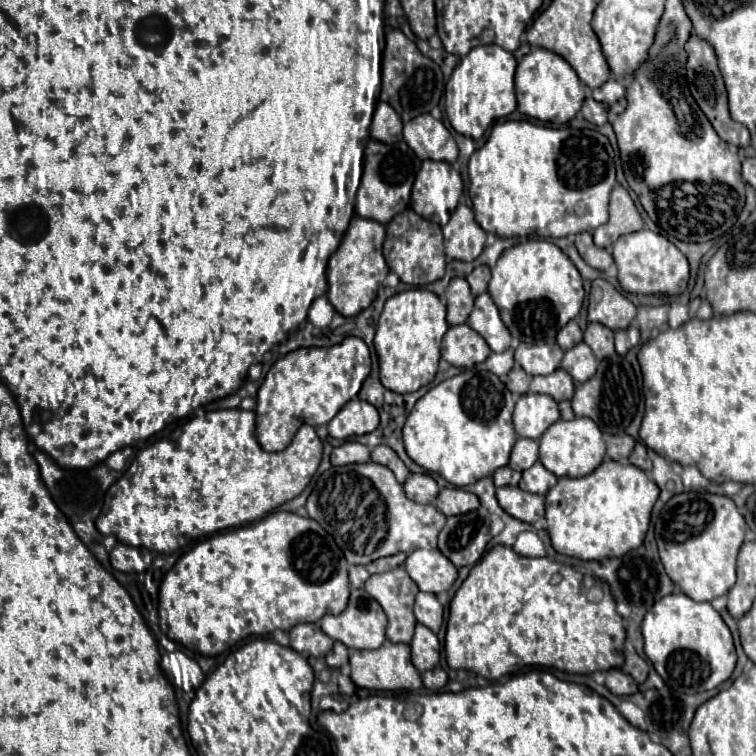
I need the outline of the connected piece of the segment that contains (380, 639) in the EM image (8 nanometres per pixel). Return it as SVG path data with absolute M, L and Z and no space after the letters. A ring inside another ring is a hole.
M351 589L347 609L339 615L325 615L319 627L349 649L375 649L385 643L387 617L365 589Z

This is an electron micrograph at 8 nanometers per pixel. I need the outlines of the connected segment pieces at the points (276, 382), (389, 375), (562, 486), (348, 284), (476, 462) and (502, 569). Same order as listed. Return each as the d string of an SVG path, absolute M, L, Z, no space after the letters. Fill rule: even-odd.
M345 337L333 347L295 349L273 363L257 393L257 441L265 451L283 451L303 425L327 425L351 401L371 369L369 347L359 337Z
M409 289L389 297L375 333L381 383L395 393L413 393L433 381L441 357L441 339L447 329L445 305L435 293Z
M605 459L591 475L577 479L559 477L545 495L545 519L551 543L557 553L585 561L625 555L639 547L641 537L645 539L657 497L659 487L645 471L613 459Z
M355 215L339 249L335 251L335 255L331 255L327 265L327 281L329 281L327 299L331 301L335 311L341 313L343 317L355 317L359 311L367 309L375 299L379 285L385 281L389 267L381 253L383 239L385 239L385 227L381 223Z
M469 369L451 379L441 381L439 385L431 387L413 407L411 415L403 427L403 441L407 455L421 467L431 473L439 473L443 479L457 487L471 485L483 477L495 473L495 469L505 467L509 463L509 453L517 441L517 433L513 429L513 407L515 397L513 393L501 383L501 379L489 371Z
M507 545L493 547L469 573L449 605L445 635L445 657L451 669L467 669L487 679L501 679L529 665L555 667L569 673L593 673L623 665L625 627L615 609L615 599L607 591L599 603L587 599L587 591L597 583L591 575L575 571L547 557L531 559L517 555Z

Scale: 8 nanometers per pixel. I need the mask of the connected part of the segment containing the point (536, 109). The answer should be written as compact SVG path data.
M535 49L527 53L515 71L515 95L517 109L533 119L551 125L563 125L575 117L585 99L585 87L579 81L575 69L557 53L547 49Z

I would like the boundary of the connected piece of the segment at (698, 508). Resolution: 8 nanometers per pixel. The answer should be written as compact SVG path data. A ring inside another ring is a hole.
M713 493L673 495L655 523L661 563L673 583L695 601L711 601L735 585L735 559L745 539L745 519L733 499Z

